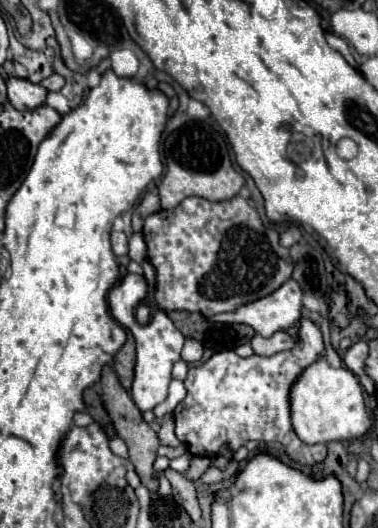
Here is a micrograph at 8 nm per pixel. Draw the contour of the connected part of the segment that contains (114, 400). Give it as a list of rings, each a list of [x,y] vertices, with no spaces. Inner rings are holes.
[[[105,367],[103,369],[103,375],[101,375],[101,389],[103,389],[103,403],[105,403],[105,409],[109,413],[109,417],[113,419],[113,425],[117,429],[117,435],[125,441],[125,445],[129,447],[129,459],[131,463],[135,465],[135,471],[137,475],[141,477],[141,483],[151,491],[151,493],[157,493],[159,489],[159,477],[153,469],[153,463],[157,459],[157,447],[159,447],[159,437],[157,433],[151,429],[149,423],[145,423],[141,411],[137,409],[137,405],[133,403],[133,399],[129,397],[129,393],[121,387],[115,371],[111,367]]]

